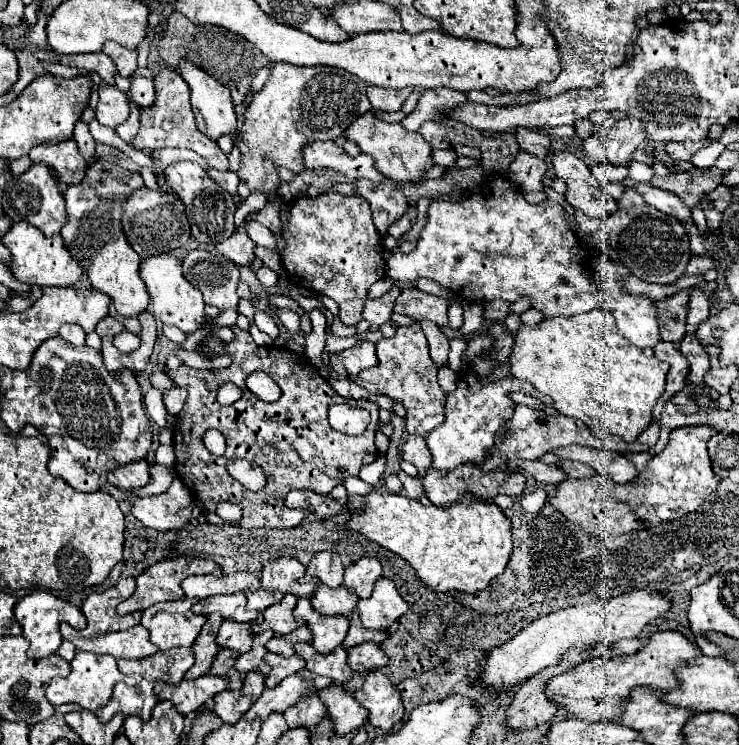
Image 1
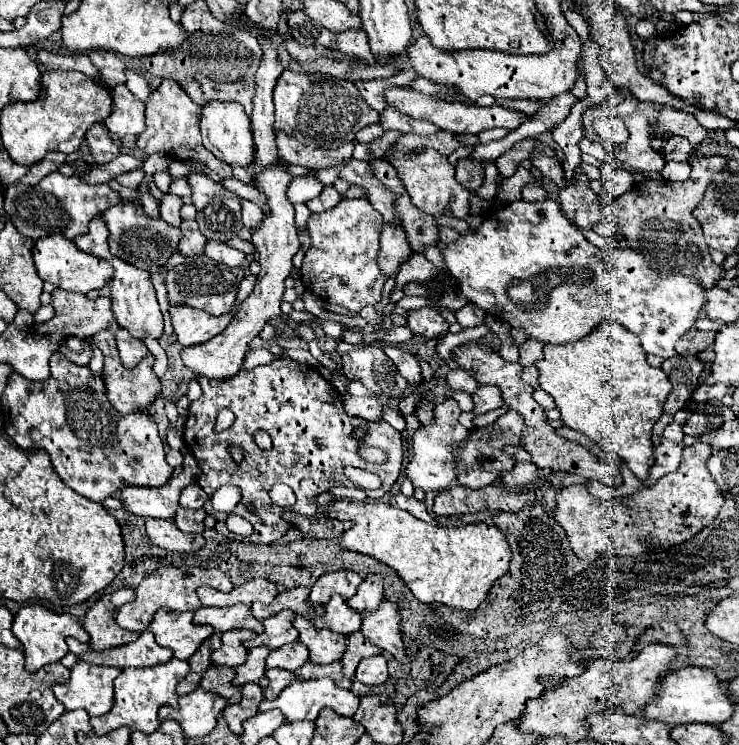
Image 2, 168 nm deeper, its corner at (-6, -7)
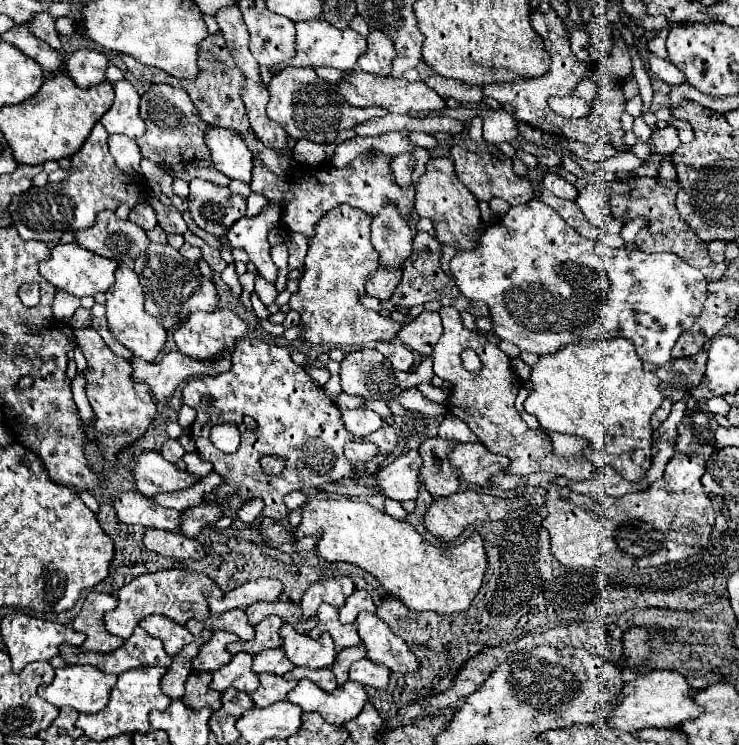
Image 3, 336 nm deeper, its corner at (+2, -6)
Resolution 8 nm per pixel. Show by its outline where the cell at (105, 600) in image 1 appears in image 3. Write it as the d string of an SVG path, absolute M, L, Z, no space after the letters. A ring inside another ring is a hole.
M90 592L86 596L80 614L72 622L74 630L86 634L86 640L80 646L82 652L86 652L86 650L90 650L90 652L112 652L124 644L122 638L110 636L110 632L104 626L104 614L108 610L114 610L116 604L118 604L118 600L108 596L108 594Z

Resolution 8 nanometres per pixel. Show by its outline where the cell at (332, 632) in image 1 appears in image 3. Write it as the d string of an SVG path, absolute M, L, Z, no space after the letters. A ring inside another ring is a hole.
M282 624L278 634L284 642L282 650L294 666L308 666L312 670L332 666L336 650L334 642L330 640L330 634L324 632L318 640L312 640L306 634L298 634L294 628L290 628L290 624Z

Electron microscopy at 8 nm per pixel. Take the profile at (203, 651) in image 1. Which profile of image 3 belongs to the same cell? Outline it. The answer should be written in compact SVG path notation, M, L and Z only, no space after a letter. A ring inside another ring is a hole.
M180 654L172 658L172 664L168 666L166 674L160 680L160 688L164 694L168 694L172 700L184 696L184 682L190 674L190 660L184 660Z

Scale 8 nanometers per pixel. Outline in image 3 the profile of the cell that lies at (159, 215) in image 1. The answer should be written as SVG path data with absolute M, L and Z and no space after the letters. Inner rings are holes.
M102 212L94 226L74 234L80 246L106 258L118 258L124 262L124 266L130 266L134 256L144 252L150 244L146 232L140 226L132 224L130 220L116 218L114 212Z

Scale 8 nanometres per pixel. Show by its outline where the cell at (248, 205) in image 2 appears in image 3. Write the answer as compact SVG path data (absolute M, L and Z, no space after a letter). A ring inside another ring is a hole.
M270 204L254 218L240 218L232 224L230 232L226 232L226 238L232 248L244 248L250 256L250 260L256 264L258 272L268 280L276 282L278 278L278 266L270 258L270 244L266 240L268 232L278 224L280 218L280 206Z

